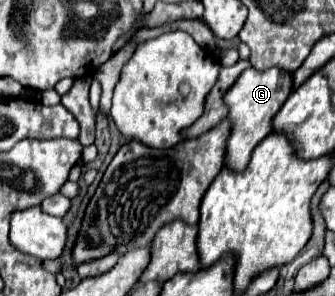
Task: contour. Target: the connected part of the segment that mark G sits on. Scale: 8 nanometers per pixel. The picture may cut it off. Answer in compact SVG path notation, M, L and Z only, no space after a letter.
M248 68L234 82L234 86L228 88L228 92L224 94L224 104L228 106L226 120L230 120L232 128L226 140L226 158L224 158L226 168L230 168L232 172L242 172L246 168L256 144L272 132L272 116L282 108L290 92L292 92L290 74L282 72L280 68L270 68L266 72L256 72L254 68Z

